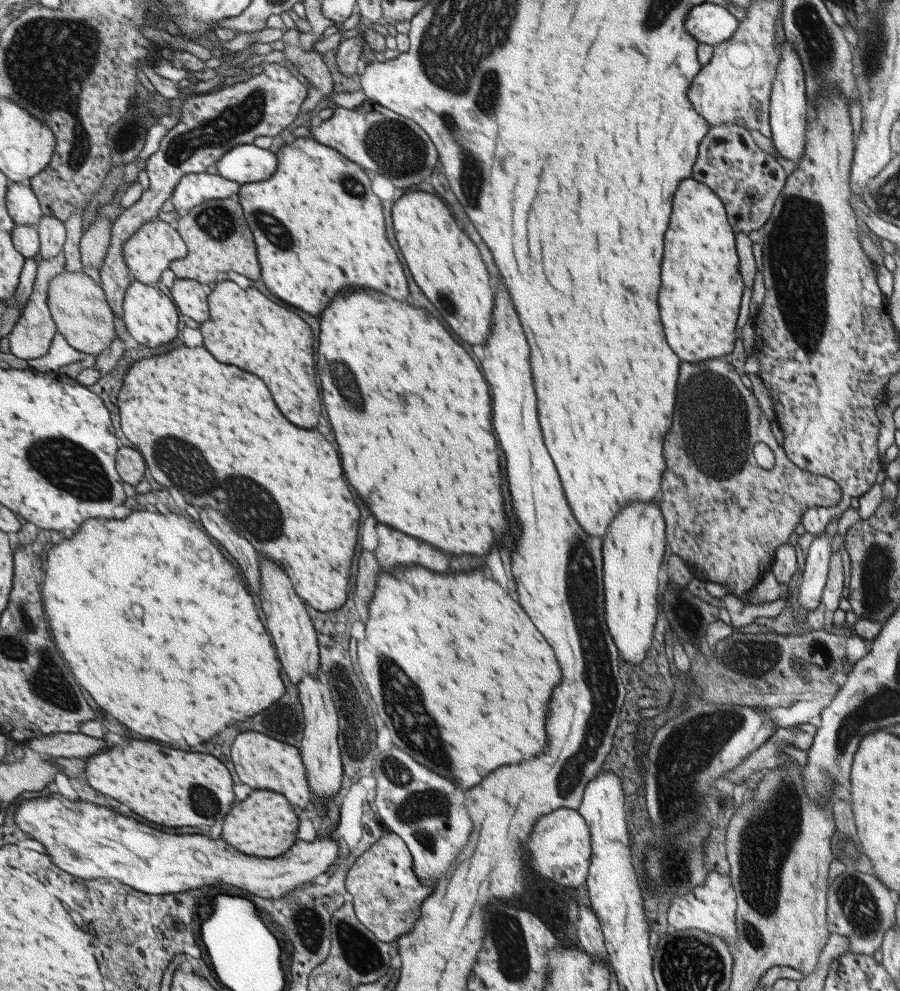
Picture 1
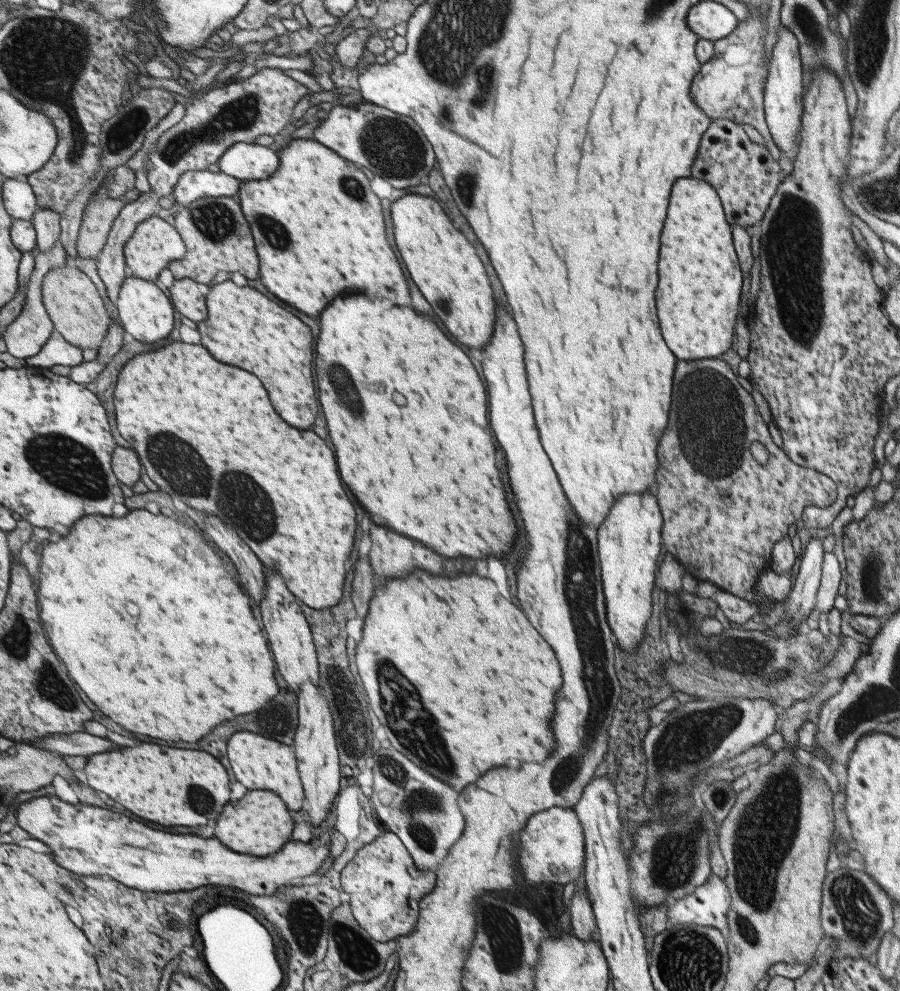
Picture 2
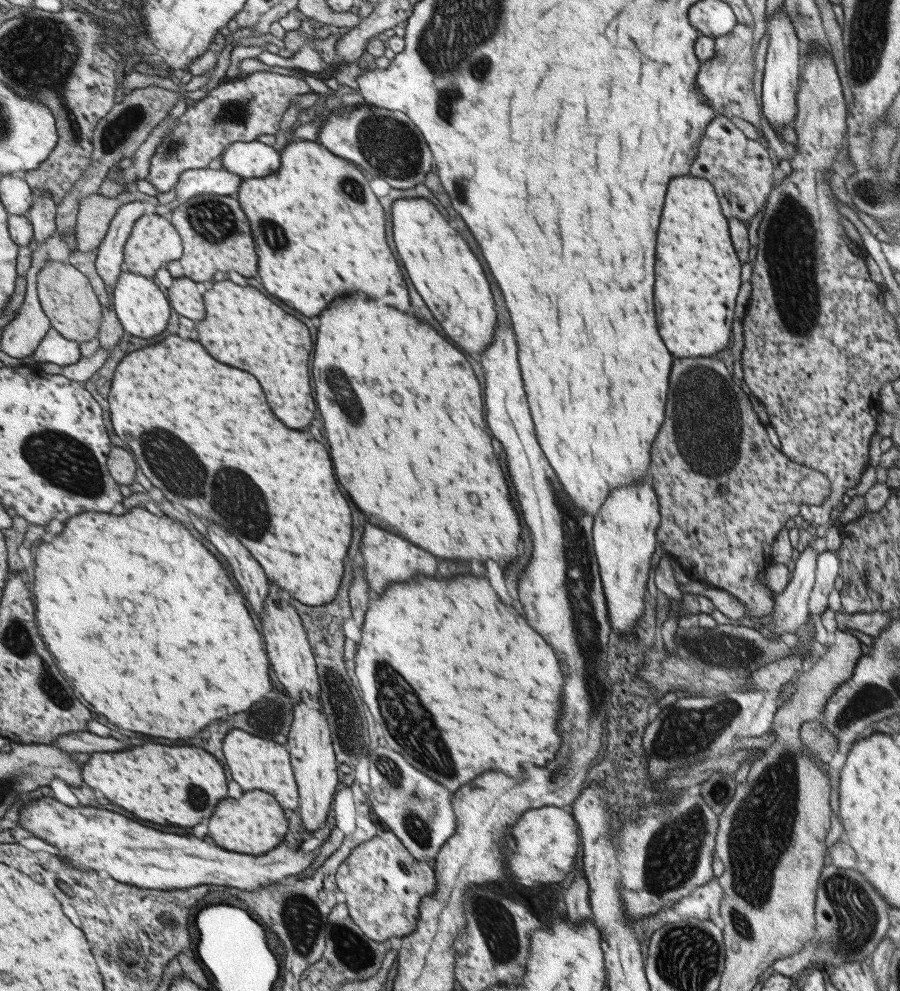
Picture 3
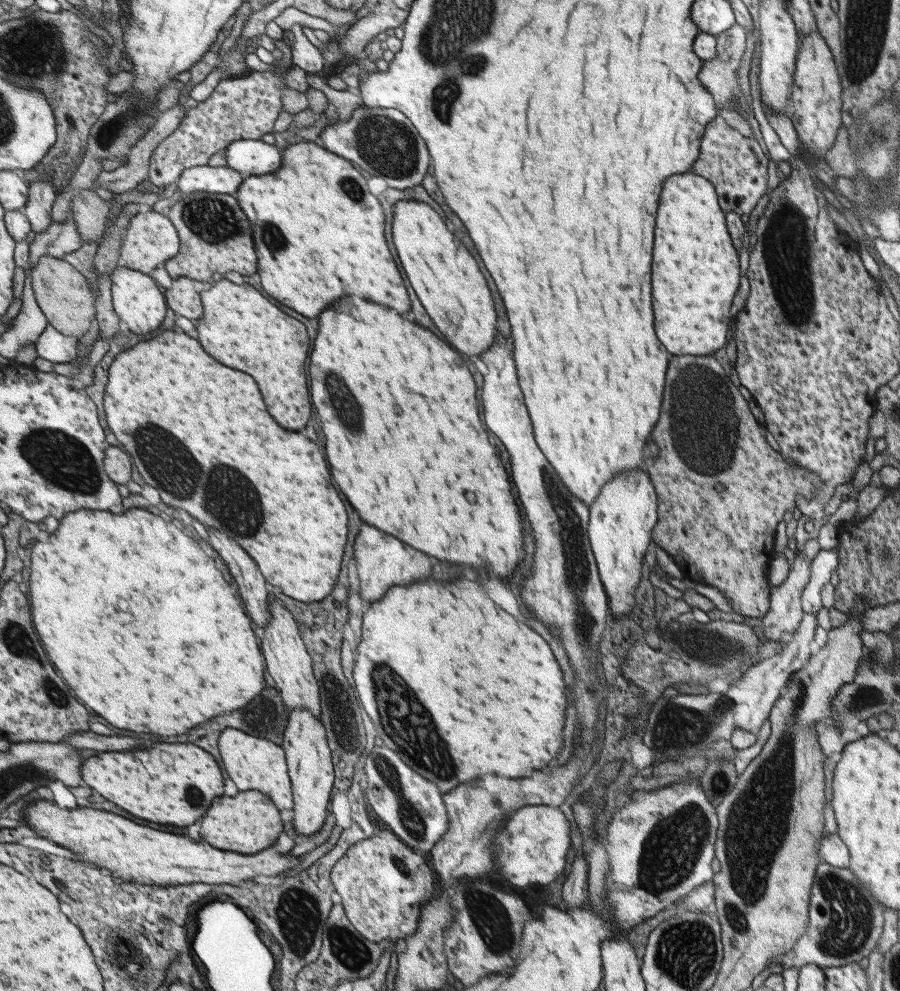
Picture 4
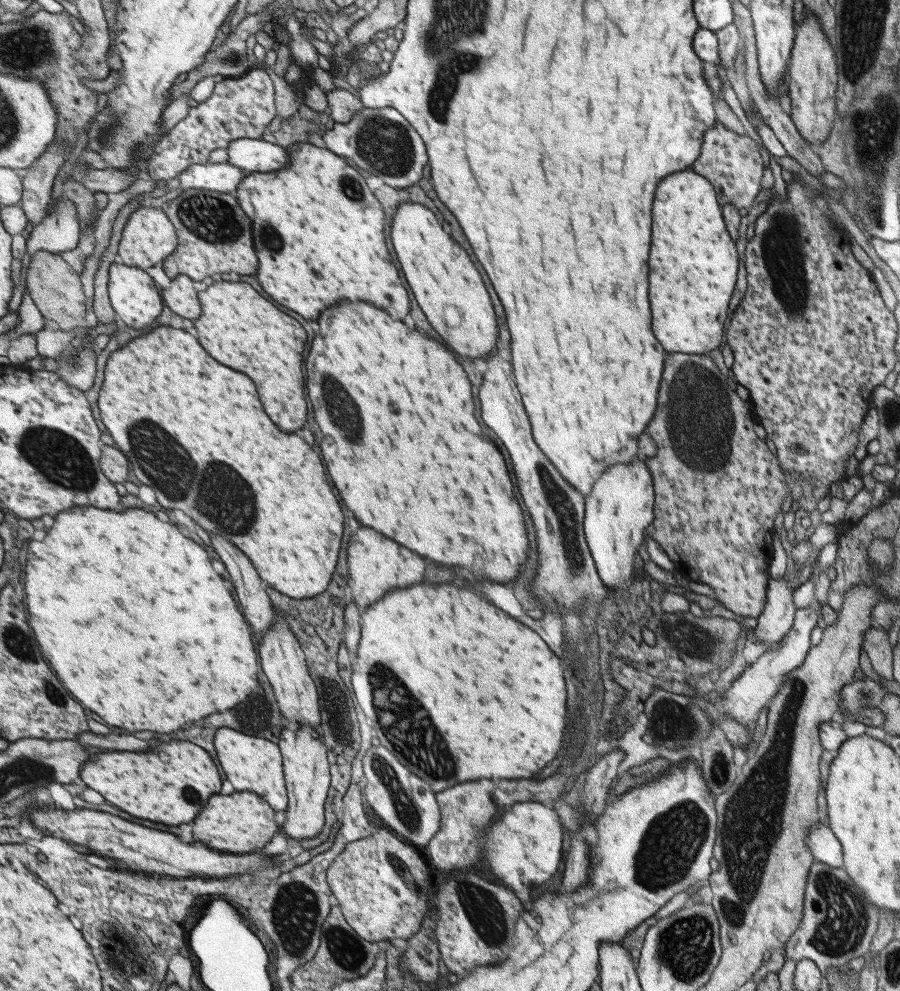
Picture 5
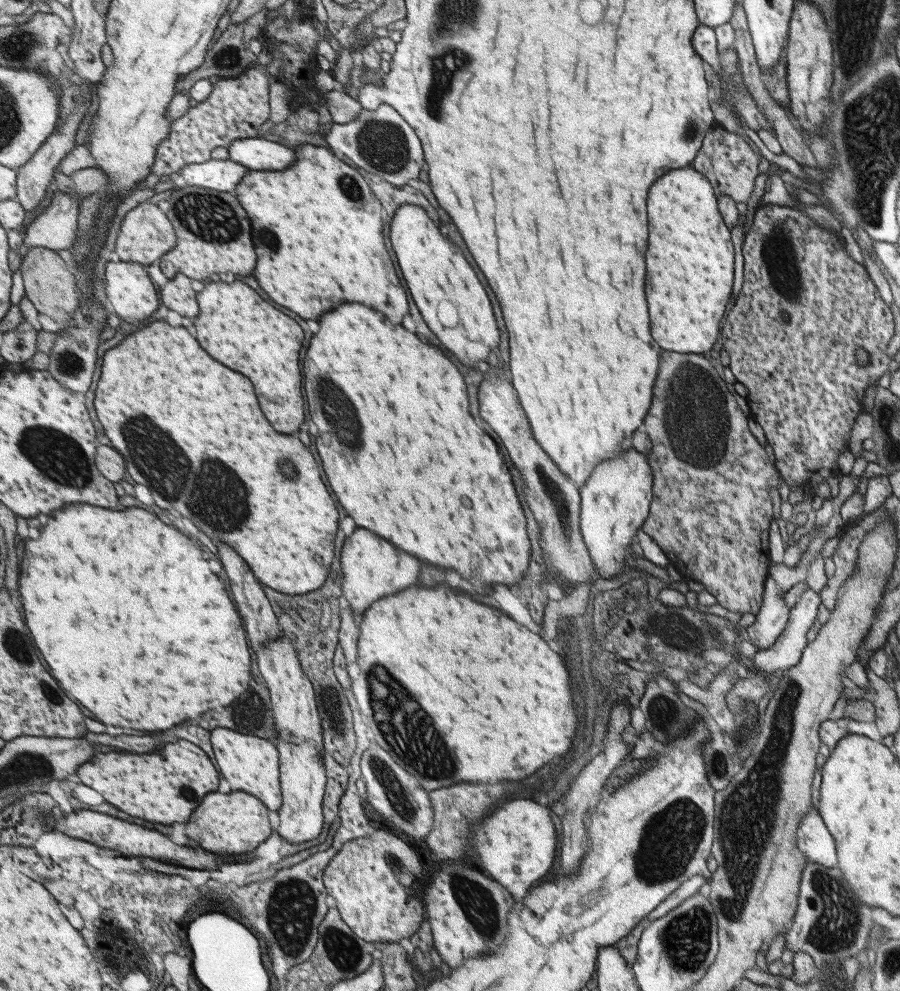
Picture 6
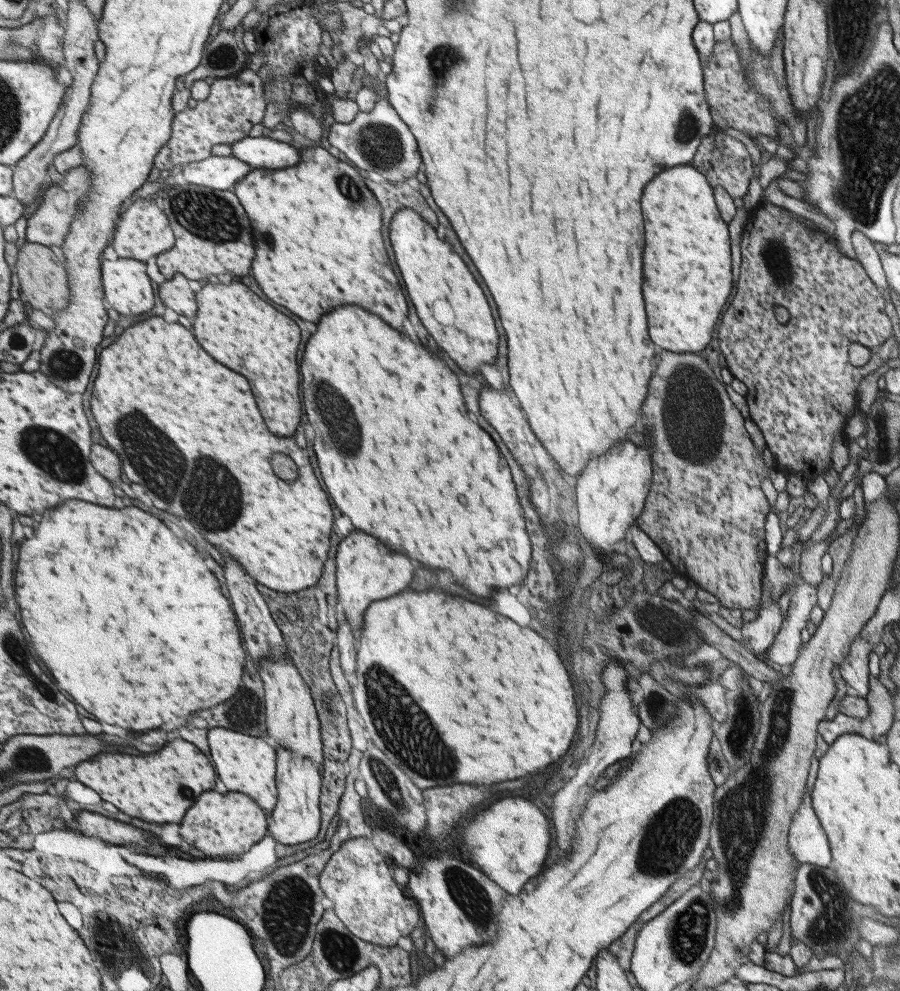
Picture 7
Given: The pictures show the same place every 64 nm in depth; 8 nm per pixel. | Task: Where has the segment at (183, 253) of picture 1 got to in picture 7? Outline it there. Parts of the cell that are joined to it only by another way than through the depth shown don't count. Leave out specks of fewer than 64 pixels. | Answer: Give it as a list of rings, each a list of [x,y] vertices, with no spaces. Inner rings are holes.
[[[145,198],[129,205],[121,215],[114,233],[112,247],[119,257],[149,262],[151,258],[157,258],[160,254],[170,251],[175,246],[176,239],[177,236],[167,213],[163,212],[163,209],[161,210],[153,200]]]

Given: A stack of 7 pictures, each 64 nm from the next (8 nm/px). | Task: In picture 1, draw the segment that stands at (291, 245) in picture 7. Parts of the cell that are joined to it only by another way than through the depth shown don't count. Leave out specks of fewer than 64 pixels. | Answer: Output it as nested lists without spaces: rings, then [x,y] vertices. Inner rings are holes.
[[[311,135],[291,139],[289,146],[279,152],[279,170],[275,176],[267,182],[243,184],[239,197],[259,244],[259,260],[263,264],[265,284],[287,304],[293,304],[309,314],[319,314],[331,304],[337,290],[347,286],[379,290],[393,300],[407,298],[409,292],[401,262],[385,238],[381,204],[371,192],[365,172],[339,149],[321,144]]]

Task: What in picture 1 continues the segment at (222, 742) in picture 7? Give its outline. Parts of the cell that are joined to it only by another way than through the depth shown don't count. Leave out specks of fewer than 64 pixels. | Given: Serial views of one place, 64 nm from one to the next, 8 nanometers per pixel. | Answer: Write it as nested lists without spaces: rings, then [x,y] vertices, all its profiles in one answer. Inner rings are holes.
[[[245,732],[233,744],[233,760],[240,780],[251,788],[279,792],[285,795],[297,810],[311,807],[312,788],[299,748],[273,740],[271,736],[265,736],[261,732]]]

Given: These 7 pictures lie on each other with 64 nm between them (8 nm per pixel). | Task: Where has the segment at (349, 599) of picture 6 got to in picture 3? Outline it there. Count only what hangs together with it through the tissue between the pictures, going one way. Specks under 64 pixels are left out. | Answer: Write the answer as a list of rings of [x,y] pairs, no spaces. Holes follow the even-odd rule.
[[[365,524],[365,532],[361,538],[359,552],[363,558],[363,578],[367,581],[368,592],[371,596],[381,594],[382,590],[391,582],[403,582],[407,576],[413,574],[433,574],[437,570],[437,560],[433,554],[413,546],[411,542],[397,538],[381,528]]]

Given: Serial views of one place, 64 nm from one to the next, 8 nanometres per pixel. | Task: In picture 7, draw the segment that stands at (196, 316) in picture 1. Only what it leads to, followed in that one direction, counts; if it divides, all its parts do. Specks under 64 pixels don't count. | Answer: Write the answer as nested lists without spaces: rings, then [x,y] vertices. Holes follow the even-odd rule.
[[[177,273],[172,279],[165,280],[159,287],[159,296],[163,304],[177,314],[195,318],[197,316],[197,300],[195,292],[189,286],[189,279]]]

